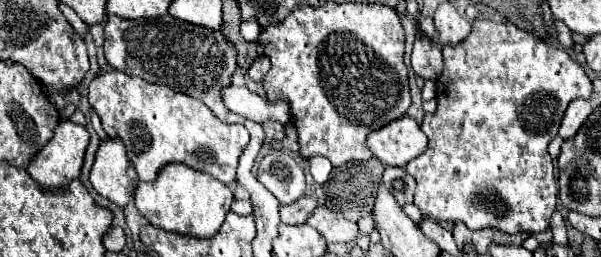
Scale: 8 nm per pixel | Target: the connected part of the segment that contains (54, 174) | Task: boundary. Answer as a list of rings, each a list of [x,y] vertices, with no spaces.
[[[62,120],[58,124],[58,128],[54,130],[54,138],[44,146],[44,150],[40,150],[32,158],[26,172],[46,188],[64,188],[64,186],[68,186],[68,182],[72,182],[74,178],[80,176],[80,170],[82,170],[82,164],[84,164],[84,152],[88,148],[88,142],[90,142],[90,134],[88,134],[88,130],[84,126],[74,124],[70,120]]]

